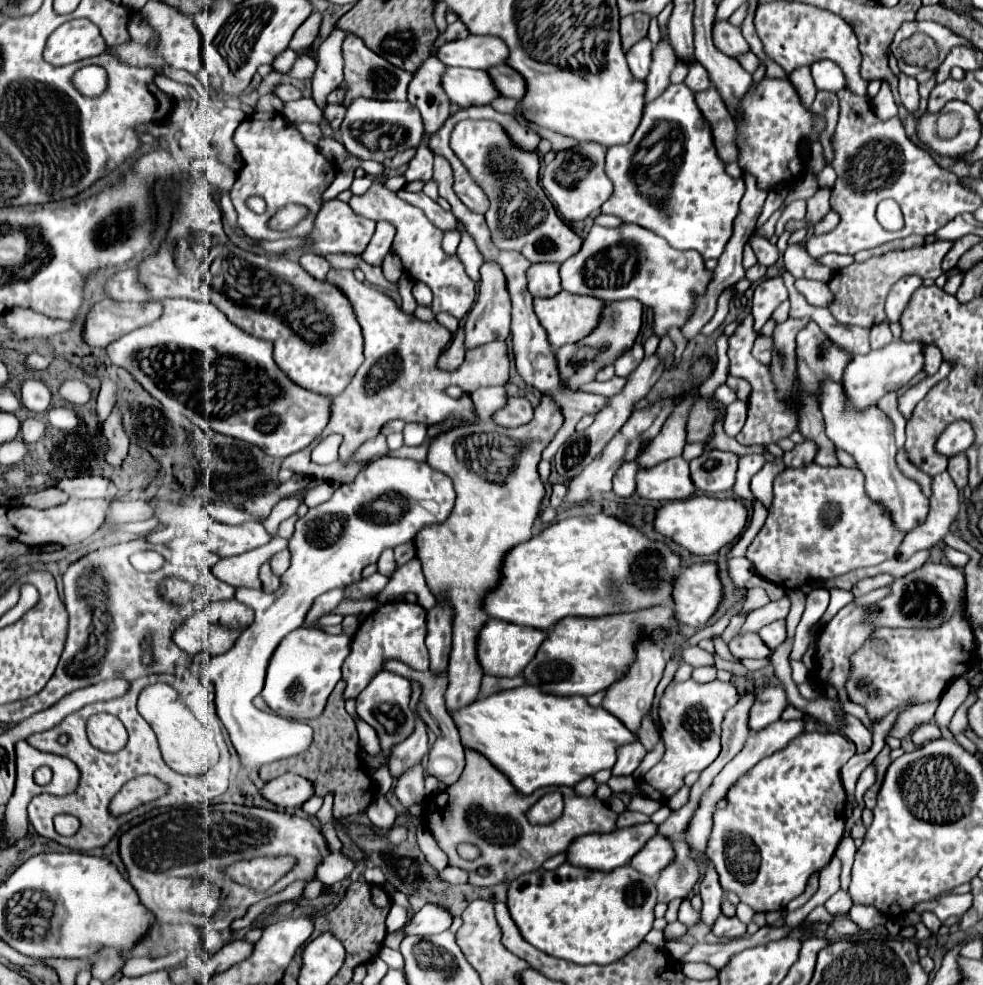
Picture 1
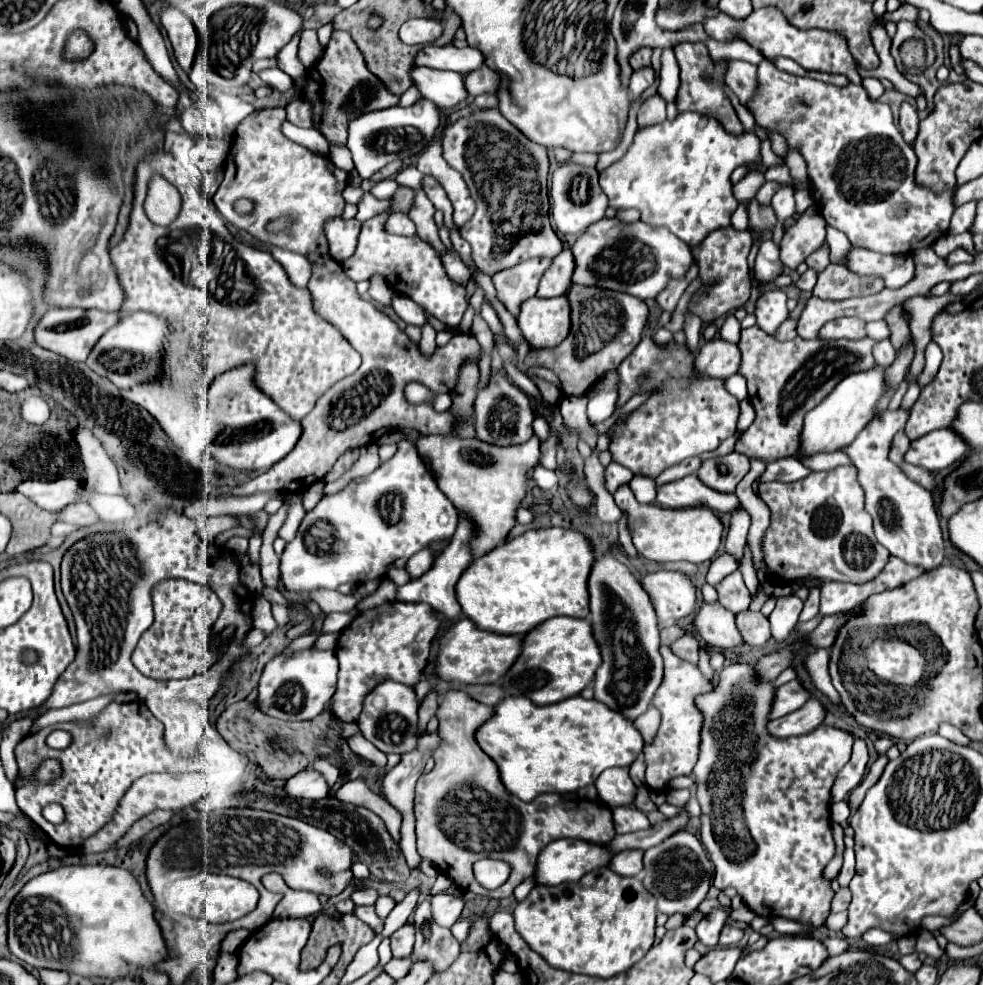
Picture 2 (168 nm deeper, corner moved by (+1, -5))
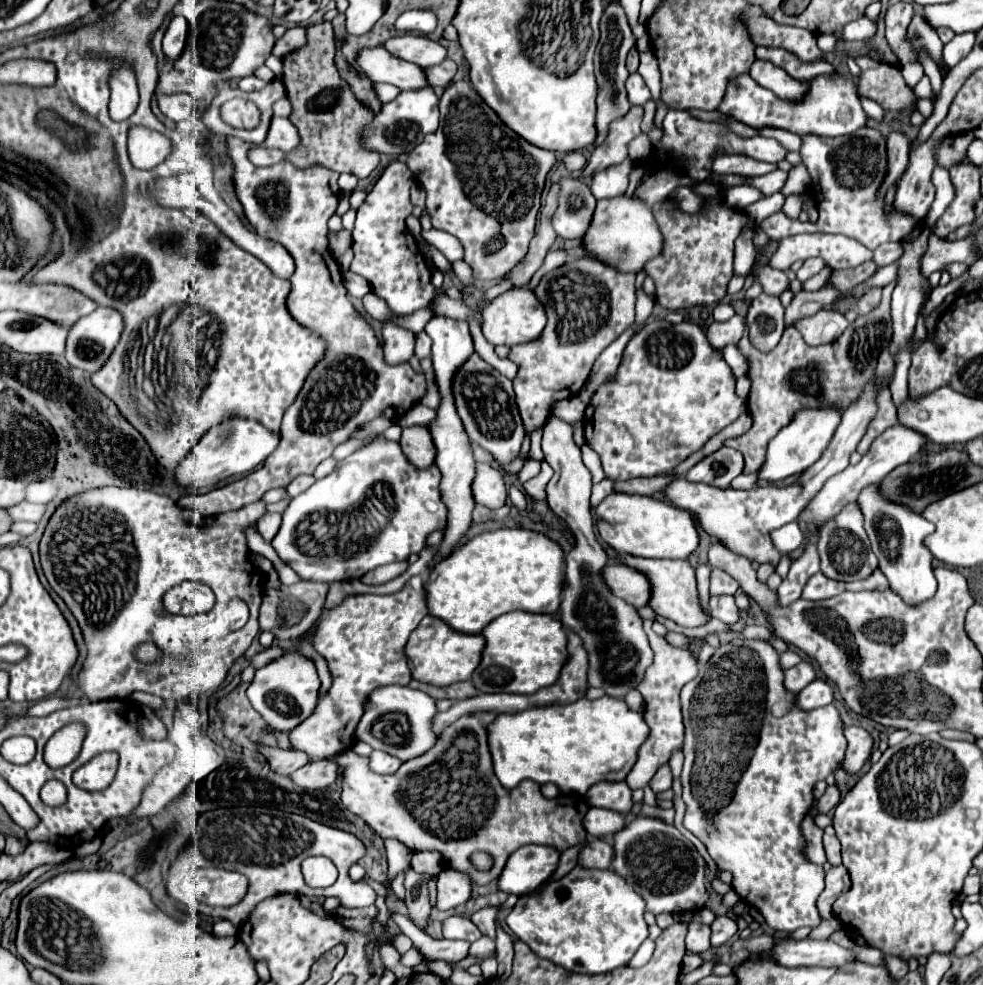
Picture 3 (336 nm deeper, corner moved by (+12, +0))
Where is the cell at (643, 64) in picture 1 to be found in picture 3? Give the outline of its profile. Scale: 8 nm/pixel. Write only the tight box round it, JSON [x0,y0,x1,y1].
[627,73,651,105]

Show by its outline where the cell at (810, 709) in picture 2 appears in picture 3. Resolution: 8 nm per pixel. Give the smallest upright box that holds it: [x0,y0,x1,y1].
[797,679,833,709]

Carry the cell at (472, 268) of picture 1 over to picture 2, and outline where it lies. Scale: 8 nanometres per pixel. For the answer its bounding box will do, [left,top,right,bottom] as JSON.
[356,192,392,222]

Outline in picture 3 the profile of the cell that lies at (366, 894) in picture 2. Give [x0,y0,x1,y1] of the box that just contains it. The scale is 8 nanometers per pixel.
[169,807,376,925]

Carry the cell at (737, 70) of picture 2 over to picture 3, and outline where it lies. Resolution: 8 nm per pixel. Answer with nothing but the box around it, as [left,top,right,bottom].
[719,73,867,137]

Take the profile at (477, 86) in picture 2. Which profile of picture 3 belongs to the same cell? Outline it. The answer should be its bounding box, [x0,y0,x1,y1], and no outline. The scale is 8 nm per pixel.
[425,59,457,87]

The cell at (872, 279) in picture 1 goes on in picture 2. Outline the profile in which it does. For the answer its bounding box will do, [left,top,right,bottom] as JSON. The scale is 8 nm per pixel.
[812,264,884,300]

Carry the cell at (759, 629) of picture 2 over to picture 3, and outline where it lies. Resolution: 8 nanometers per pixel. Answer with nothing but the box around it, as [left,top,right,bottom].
[709,595,739,625]

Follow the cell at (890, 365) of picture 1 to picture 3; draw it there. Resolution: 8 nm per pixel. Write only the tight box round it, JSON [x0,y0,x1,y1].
[757,409,841,483]

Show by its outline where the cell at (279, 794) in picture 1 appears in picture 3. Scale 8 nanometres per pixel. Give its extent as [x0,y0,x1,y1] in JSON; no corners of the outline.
[291,761,339,789]

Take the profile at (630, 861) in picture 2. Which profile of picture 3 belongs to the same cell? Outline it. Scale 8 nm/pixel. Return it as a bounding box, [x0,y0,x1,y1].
[577,839,611,869]

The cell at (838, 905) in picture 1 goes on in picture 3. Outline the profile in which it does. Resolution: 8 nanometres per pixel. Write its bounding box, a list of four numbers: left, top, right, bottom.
[817,865,849,919]

